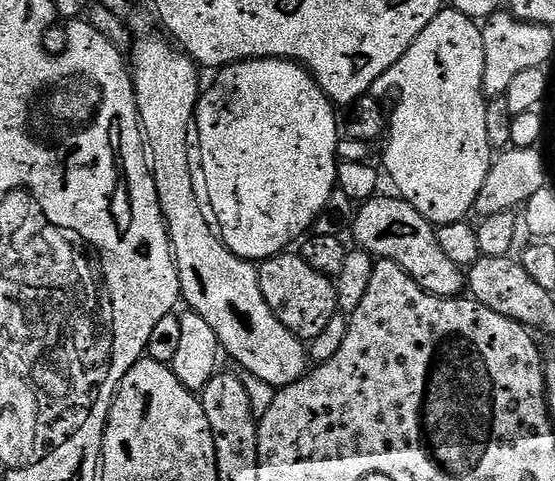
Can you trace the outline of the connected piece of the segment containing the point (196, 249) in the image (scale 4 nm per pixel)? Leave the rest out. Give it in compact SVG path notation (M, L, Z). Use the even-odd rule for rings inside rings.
M145 36L132 45L131 75L149 173L155 182L155 194L169 231L173 260L177 263L181 300L189 303L186 304L188 311L199 314L199 318L211 325L224 355L229 355L238 369L246 368L255 379L270 384L273 390L280 390L306 375L307 348L275 318L271 306L267 306L259 286L258 265L241 260L225 247L203 207L202 197L197 197L197 188L193 185L195 168L189 165L188 152L199 99L199 68L184 52L165 40Z

